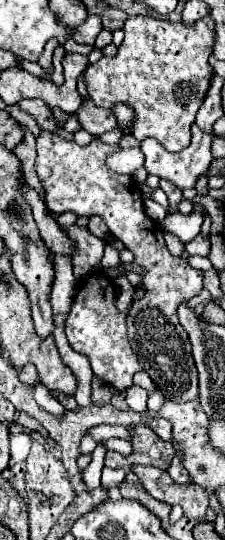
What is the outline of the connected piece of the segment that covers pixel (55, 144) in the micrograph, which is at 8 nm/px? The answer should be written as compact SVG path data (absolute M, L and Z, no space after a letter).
M42 131L36 137L36 145L36 173L44 187L48 209L52 213L70 211L76 217L100 215L110 233L132 251L134 265L144 269L140 273L140 287L144 289L144 295L132 303L126 317L130 347L140 365L168 401L184 403L196 399L198 371L192 359L188 333L178 323L176 305L202 291L202 271L192 269L186 255L172 257L168 253L162 227L144 213L138 183L130 175L120 175L106 165L106 159L120 149L118 145L108 145L94 137L86 147L80 147L74 141L66 141L50 131Z

